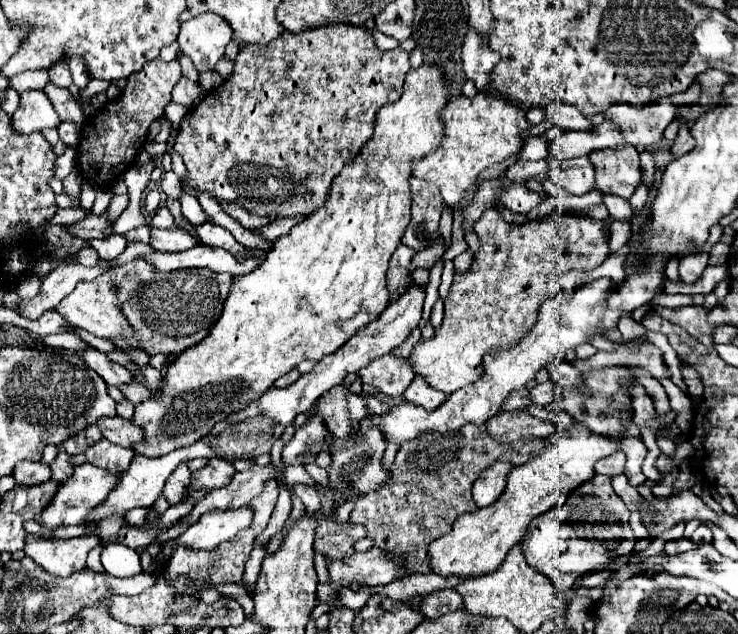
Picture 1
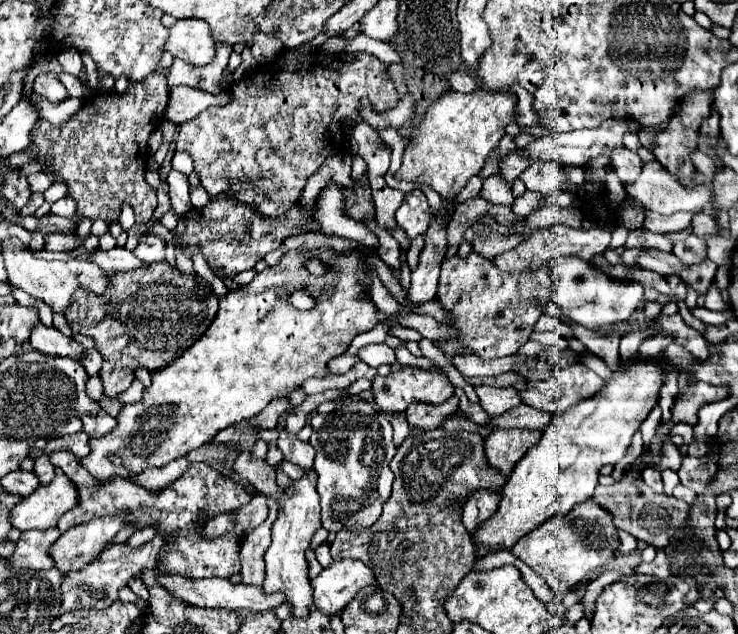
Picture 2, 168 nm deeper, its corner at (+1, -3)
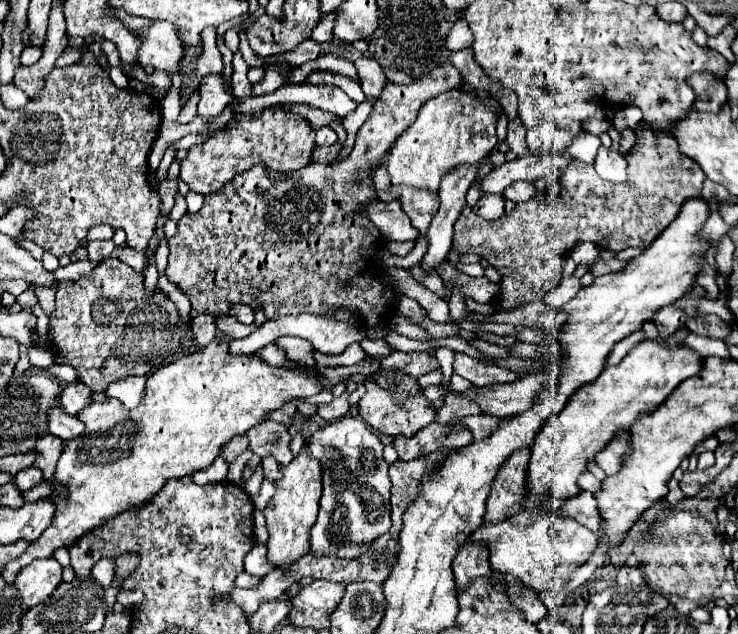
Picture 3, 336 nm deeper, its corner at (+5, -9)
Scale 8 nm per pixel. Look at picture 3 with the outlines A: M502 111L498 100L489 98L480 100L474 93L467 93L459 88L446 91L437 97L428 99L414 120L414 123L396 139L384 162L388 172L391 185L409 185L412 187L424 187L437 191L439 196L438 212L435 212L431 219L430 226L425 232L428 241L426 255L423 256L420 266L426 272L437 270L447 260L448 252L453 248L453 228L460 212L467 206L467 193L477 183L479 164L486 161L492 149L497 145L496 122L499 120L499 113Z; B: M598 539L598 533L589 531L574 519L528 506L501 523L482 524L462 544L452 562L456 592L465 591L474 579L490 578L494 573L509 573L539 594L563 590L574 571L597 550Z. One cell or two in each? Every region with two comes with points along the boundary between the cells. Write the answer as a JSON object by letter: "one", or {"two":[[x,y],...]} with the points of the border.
{"A":{"two":[[478,166],[455,166],[440,179],[437,192]]},"B":{"two":[[470,539],[480,543],[487,549],[489,567],[494,572]]}}

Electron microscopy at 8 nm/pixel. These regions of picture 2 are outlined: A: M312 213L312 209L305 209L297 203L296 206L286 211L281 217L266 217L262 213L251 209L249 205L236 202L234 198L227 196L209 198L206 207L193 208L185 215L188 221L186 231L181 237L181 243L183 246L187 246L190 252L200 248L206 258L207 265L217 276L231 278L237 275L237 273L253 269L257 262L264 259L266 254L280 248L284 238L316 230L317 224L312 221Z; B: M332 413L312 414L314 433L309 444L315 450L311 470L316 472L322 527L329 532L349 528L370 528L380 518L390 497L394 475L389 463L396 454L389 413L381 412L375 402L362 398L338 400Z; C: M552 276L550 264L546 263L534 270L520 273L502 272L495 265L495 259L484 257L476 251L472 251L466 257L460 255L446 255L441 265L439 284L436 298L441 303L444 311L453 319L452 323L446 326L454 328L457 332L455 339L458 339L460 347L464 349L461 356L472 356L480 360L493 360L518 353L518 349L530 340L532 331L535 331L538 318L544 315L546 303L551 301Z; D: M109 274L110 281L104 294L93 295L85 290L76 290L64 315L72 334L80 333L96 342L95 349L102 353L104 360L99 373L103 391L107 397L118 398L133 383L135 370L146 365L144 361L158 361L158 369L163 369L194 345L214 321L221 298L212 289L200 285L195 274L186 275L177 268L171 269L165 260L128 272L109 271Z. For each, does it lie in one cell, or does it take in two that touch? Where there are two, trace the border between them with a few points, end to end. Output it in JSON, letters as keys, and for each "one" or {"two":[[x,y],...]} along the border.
{"A":"one","B":"one","C":"one","D":"one"}

